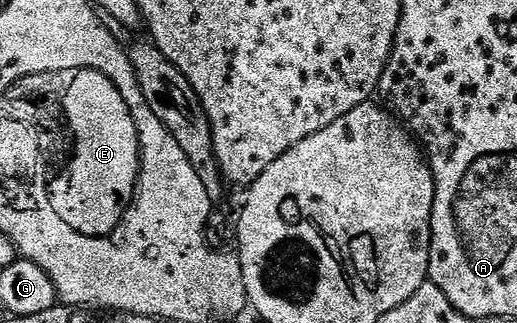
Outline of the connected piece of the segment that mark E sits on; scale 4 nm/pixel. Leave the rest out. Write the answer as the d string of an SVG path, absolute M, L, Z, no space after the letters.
M84 73L80 81L70 83L68 117L72 117L72 125L76 125L80 153L76 153L72 173L68 173L64 181L54 181L52 184L52 201L56 201L60 217L64 217L64 221L72 221L76 229L84 229L84 233L108 233L108 229L116 225L116 217L120 217L120 209L124 209L128 193L132 193L132 173L136 173L136 137L132 137L132 121L128 121L128 113L124 113L120 97L112 93L112 85L108 85L104 77L96 77L96 73Z

